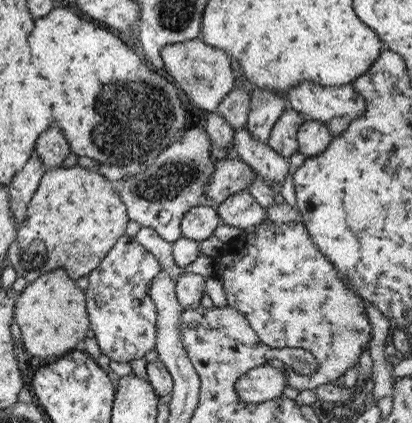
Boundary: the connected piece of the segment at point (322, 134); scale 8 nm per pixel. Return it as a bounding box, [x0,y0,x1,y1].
[297,118,332,158]

